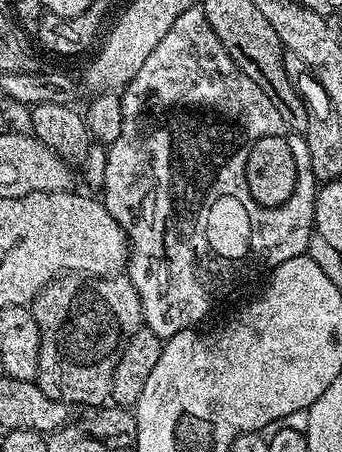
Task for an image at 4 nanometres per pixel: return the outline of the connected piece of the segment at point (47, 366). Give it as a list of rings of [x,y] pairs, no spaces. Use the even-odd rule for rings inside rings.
[[[76,273],[52,279],[33,298],[31,310],[35,325],[39,325],[39,369],[35,380],[37,387],[60,403],[74,408],[96,409],[108,404],[111,399],[113,370],[117,357],[127,341],[143,326],[141,302],[135,285],[124,274],[112,277],[82,277]]]

